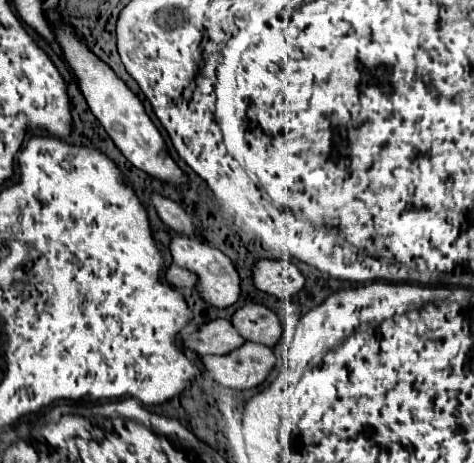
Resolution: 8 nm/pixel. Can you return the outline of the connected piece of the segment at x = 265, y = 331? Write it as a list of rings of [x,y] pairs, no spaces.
[[[245,304],[233,314],[231,322],[245,340],[259,342],[269,348],[279,344],[283,332],[281,316],[263,304]]]

